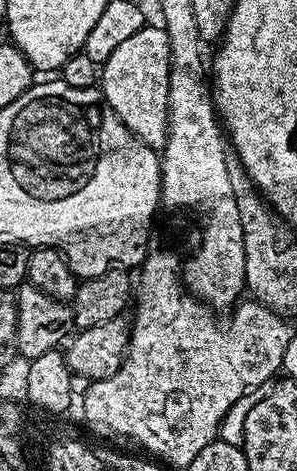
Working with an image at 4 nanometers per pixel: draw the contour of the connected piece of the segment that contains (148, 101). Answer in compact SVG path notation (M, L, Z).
M161 25L141 27L114 50L112 57L101 64L100 90L106 104L120 121L144 145L160 149L166 143L168 121L168 77L170 76L170 46L168 33Z

